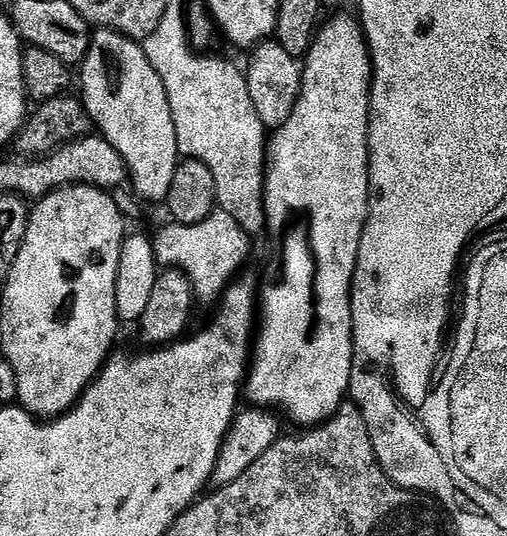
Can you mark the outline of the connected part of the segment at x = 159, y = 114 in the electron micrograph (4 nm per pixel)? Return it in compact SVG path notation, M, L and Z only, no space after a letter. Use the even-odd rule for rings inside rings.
M99 29L90 39L88 56L82 61L80 73L80 101L90 113L97 133L120 152L133 193L146 204L165 203L180 161L176 124L172 120L168 92L164 92L156 68L148 64L142 43L125 38L115 30Z

